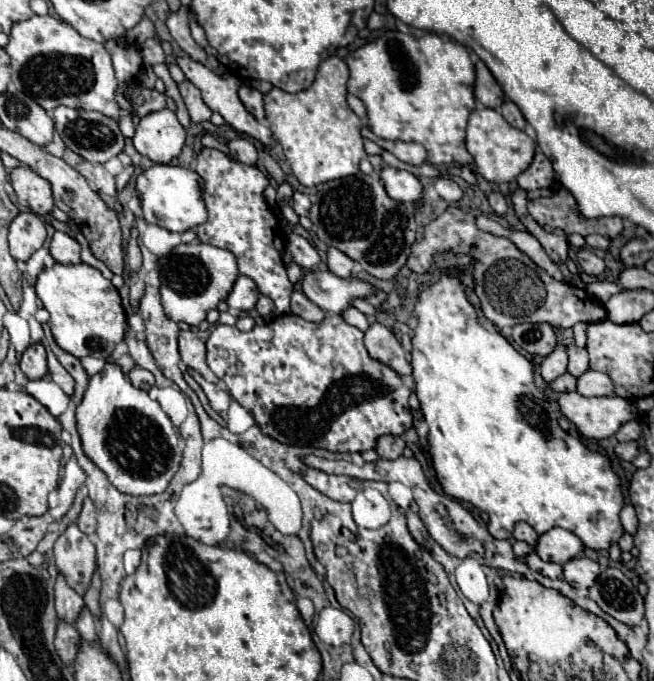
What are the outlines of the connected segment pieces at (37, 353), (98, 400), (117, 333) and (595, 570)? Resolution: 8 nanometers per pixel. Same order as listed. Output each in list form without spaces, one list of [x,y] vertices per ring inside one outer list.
[[[33,343],[21,357],[21,371],[27,379],[41,379],[47,373],[47,355],[41,343]]]
[[[105,363],[103,371],[99,371],[89,379],[85,397],[77,407],[77,431],[81,435],[85,455],[109,477],[111,485],[125,495],[139,497],[139,495],[163,493],[179,469],[181,447],[179,447],[179,435],[175,431],[175,425],[161,409],[161,405],[153,401],[147,395],[147,391],[133,387],[129,377],[123,375],[121,367],[115,363]]]
[[[55,263],[51,269],[43,269],[37,277],[35,291],[49,311],[49,327],[61,349],[75,357],[109,359],[115,347],[125,339],[127,315],[119,291],[109,279],[105,279],[95,267],[87,263],[63,265]]]
[[[585,555],[569,559],[563,565],[563,577],[575,589],[589,589],[595,583],[597,575],[599,575],[599,565]]]

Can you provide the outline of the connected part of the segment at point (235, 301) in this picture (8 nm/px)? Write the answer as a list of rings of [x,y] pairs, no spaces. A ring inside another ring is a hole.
[[[239,277],[225,301],[231,309],[249,313],[255,307],[257,299],[259,299],[259,291],[257,291],[255,283],[249,277]]]

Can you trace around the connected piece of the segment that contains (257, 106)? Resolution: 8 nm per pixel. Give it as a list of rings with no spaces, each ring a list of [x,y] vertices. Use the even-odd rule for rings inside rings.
[[[243,85],[243,87],[239,89],[239,97],[241,97],[245,109],[247,109],[253,117],[257,117],[257,119],[263,119],[263,117],[265,117],[265,111],[263,111],[263,95],[261,95],[257,89]]]

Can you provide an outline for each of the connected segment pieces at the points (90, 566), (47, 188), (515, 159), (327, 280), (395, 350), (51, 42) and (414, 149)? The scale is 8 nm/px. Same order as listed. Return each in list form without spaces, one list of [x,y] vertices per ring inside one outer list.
[[[69,525],[67,531],[55,541],[55,565],[71,589],[79,595],[87,591],[91,575],[97,567],[95,545],[77,529],[77,525]]]
[[[23,165],[11,169],[9,179],[21,205],[25,205],[37,215],[51,213],[53,195],[51,195],[51,183],[47,183],[47,179],[43,179],[37,171],[31,171],[31,167]]]
[[[477,107],[471,111],[467,125],[467,151],[473,155],[477,173],[481,177],[485,177],[491,183],[509,183],[531,165],[535,141],[523,131],[511,127],[499,111],[489,107]]]
[[[307,271],[301,289],[309,301],[327,313],[341,313],[353,297],[367,297],[373,287],[359,279],[339,279],[331,271]]]
[[[373,323],[365,331],[365,347],[367,347],[371,359],[377,359],[383,365],[391,367],[399,377],[411,375],[411,365],[405,357],[401,343],[395,339],[395,335],[385,325]]]
[[[33,15],[13,25],[5,51],[11,57],[13,81],[43,109],[49,111],[67,105],[73,109],[99,111],[115,121],[121,119],[121,107],[115,99],[119,83],[115,79],[111,53],[103,43],[81,37],[69,23],[49,15]]]
[[[363,129],[363,135],[367,135],[371,141],[375,141],[379,147],[391,151],[397,159],[409,163],[409,165],[415,165],[415,167],[421,167],[425,163],[425,157],[427,153],[423,151],[423,145],[419,143],[405,143],[405,141],[387,141],[387,139],[379,139],[375,135],[371,135],[367,129]]]

